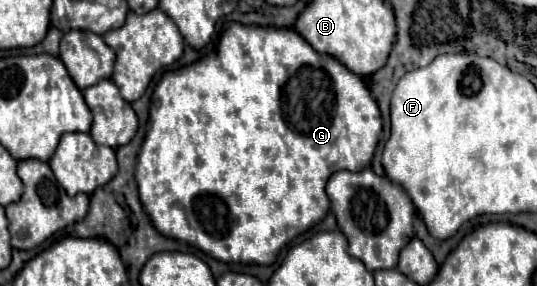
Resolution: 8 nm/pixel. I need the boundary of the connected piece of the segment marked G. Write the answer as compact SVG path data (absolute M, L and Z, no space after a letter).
M230 22L222 34L216 54L208 54L202 60L184 66L176 72L166 72L156 84L150 100L150 128L146 132L144 144L138 154L136 182L144 212L150 216L152 224L160 234L172 240L186 242L200 248L204 254L218 258L222 262L236 264L274 264L278 252L294 240L298 234L306 232L328 214L328 196L324 192L328 178L338 170L364 170L370 166L378 136L382 132L382 118L376 100L364 86L362 78L346 70L332 56L316 52L294 28L262 28L262 26L242 26Z

